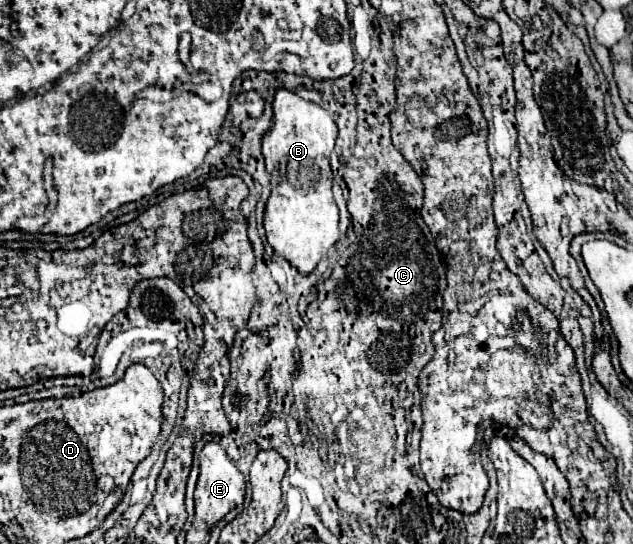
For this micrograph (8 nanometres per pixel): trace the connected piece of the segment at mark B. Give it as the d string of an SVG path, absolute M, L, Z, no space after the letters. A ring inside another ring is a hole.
M288 89L276 91L272 105L272 127L262 139L262 155L272 185L264 211L266 239L278 255L290 261L302 275L308 275L340 237L330 171L330 153L334 151L338 129L334 119L320 105Z

